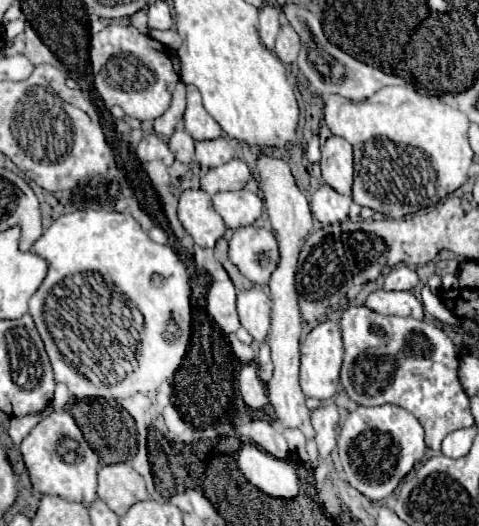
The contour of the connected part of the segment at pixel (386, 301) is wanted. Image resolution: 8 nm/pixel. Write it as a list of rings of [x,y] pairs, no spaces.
[[[376,289],[372,291],[364,305],[380,315],[410,315],[414,319],[422,319],[422,303],[412,295],[412,291],[384,291]]]

